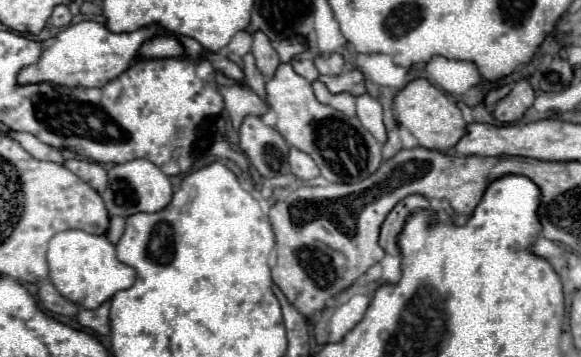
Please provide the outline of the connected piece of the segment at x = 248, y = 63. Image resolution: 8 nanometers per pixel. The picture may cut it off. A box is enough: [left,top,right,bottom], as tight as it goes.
[242,52,266,100]

